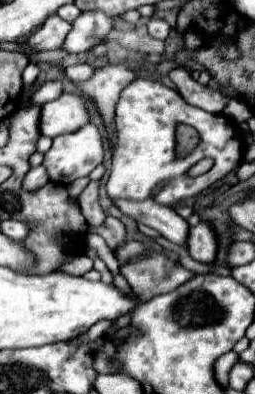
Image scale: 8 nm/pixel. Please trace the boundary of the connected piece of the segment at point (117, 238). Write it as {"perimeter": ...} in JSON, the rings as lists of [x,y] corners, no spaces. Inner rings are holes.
{"perimeter":[[[108,216],[106,222],[100,228],[88,228],[88,230],[100,234],[108,242],[108,246],[112,250],[116,250],[120,244],[126,242],[126,228],[124,228],[124,224],[118,218],[112,218],[112,216]]]}

